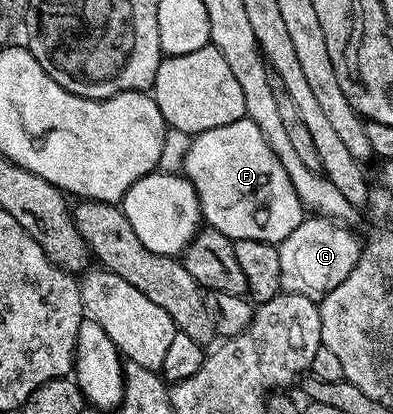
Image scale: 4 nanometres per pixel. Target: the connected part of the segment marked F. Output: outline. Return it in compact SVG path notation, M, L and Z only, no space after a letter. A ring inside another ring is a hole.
M247 118L214 130L197 132L184 156L183 175L194 186L207 227L238 240L280 245L306 219L304 203L294 192L286 166L270 148L262 130Z

